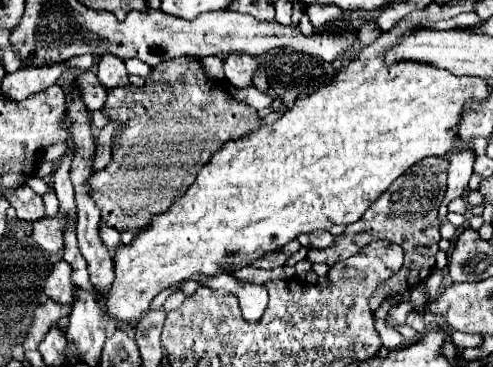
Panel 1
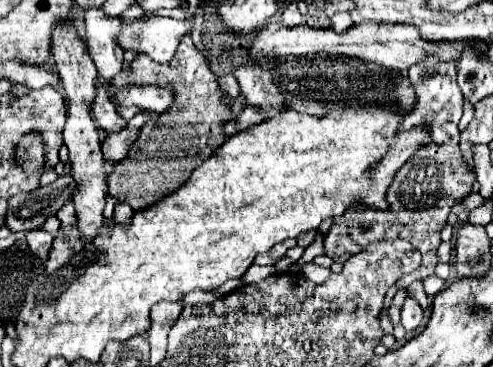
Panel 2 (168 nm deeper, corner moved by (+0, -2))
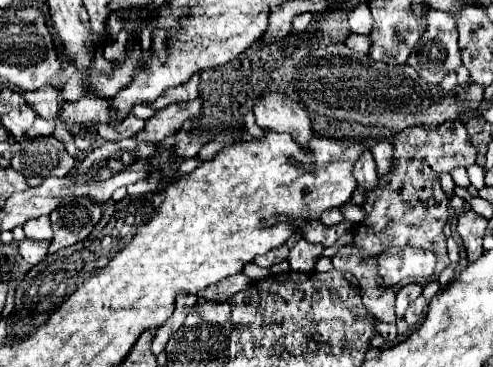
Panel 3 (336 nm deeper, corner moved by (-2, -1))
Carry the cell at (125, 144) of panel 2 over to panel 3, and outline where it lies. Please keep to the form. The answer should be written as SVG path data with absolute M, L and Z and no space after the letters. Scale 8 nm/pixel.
M202 99L186 101L186 103L172 103L172 107L156 111L150 119L146 119L146 125L140 133L136 133L132 139L144 141L144 143L160 143L164 137L178 133L186 123L196 121L200 115Z

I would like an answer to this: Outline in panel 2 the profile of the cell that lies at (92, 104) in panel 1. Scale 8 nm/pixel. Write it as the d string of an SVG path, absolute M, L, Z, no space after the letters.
M100 90L100 94L96 96L94 104L92 104L92 116L98 122L98 128L104 132L120 132L124 130L126 122L122 120L122 116L118 114L116 106L110 102L110 98L106 98L108 94L104 90Z

